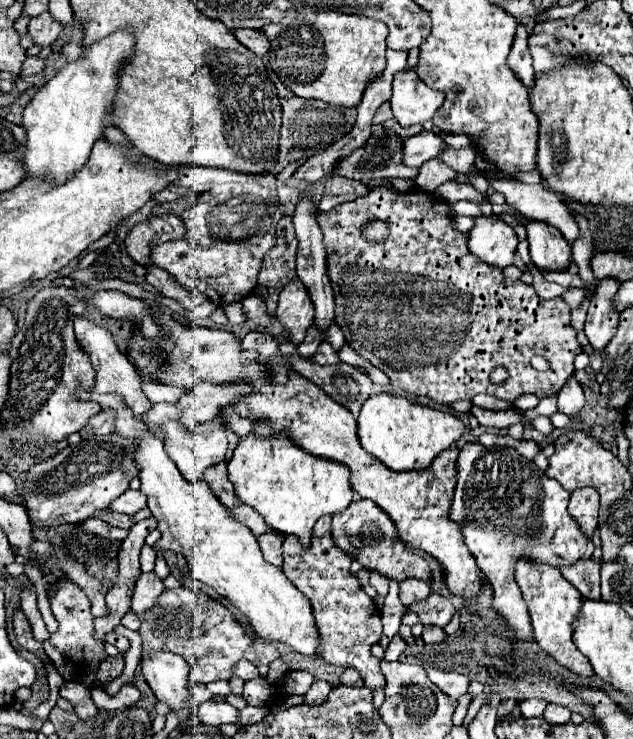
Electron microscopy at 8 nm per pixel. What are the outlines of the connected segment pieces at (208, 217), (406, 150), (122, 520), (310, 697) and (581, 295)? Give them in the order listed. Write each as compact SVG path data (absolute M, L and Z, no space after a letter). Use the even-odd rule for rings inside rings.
M259 182L235 184L233 190L229 190L229 194L215 194L213 190L205 190L201 194L201 200L191 208L183 210L179 216L181 220L185 220L187 232L179 240L153 246L151 262L167 270L185 290L201 292L219 306L241 302L243 298L247 298L257 288L257 274L265 252L275 244L275 226L283 216L277 196Z
M423 130L417 136L411 136L403 142L403 162L407 166L421 166L425 160L431 160L441 154L447 144L435 132Z
M105 508L103 512L95 512L93 518L99 518L99 520L105 520L107 524L111 526L121 526L121 528L131 528L133 526L133 520L131 516L127 514L117 514L117 512L111 512L109 508Z
M315 680L313 686L309 688L309 692L305 694L305 704L323 704L329 696L329 692L333 690L333 686L329 682L323 682L323 680Z
M571 288L569 292L563 294L563 298L567 300L567 304L571 304L571 308L577 308L585 300L585 290L583 288Z

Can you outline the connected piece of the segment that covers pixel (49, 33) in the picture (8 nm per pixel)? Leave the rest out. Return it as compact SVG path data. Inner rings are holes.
M49 10L35 16L29 22L29 34L33 36L33 42L39 46L49 46L51 42L57 40L57 36L61 32L63 32L63 24L59 20L55 20L55 16Z

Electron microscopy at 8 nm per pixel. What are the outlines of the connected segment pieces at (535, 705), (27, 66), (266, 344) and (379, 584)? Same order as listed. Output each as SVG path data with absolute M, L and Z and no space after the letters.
M529 698L529 700L523 700L523 702L519 704L521 714L527 716L527 718L531 718L531 716L541 716L543 710L545 710L545 706L547 706L547 702L545 702L545 700L539 700L539 698Z
M29 56L23 64L23 76L31 76L31 74L37 74L37 72L43 72L45 70L45 60L41 56Z
M251 330L243 342L241 342L241 348L244 350L257 350L261 352L261 356L273 356L273 354L279 354L277 350L277 342L273 340L273 336L269 332L259 332L259 330Z
M371 572L371 582L369 582L379 596L387 596L387 578L379 572Z

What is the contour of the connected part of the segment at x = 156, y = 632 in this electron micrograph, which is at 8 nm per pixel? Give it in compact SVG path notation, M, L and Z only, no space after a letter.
M185 586L165 590L159 596L159 604L141 614L141 622L139 634L143 638L143 656L153 650L167 650L183 656L189 664L189 680L195 684L229 680L231 668L239 660L249 660L255 666L261 666L279 658L279 650L273 644L251 636L221 602Z

